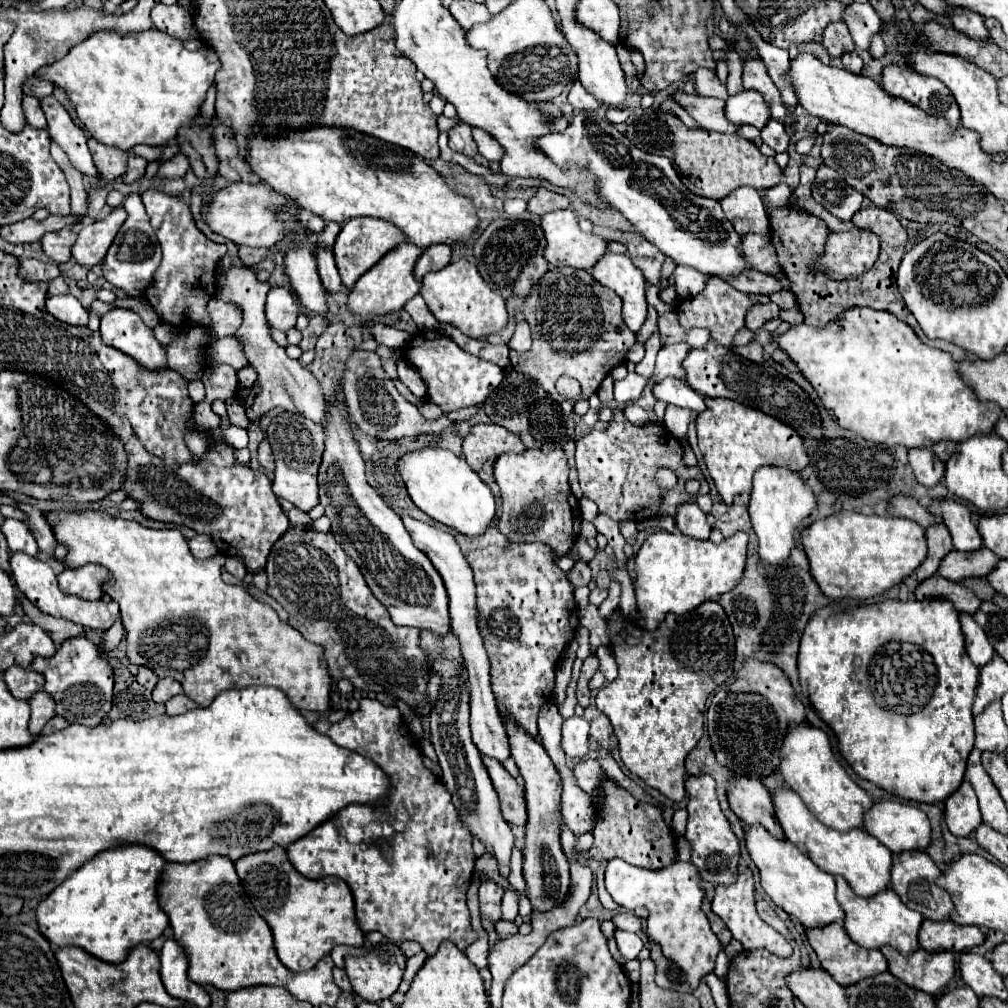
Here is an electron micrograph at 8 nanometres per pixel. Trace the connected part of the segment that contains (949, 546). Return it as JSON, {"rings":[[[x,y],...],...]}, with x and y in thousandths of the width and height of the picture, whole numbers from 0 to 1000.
{"rings":[[[934,520],[934,522],[924,522],[920,524],[920,540],[922,540],[922,548],[918,558],[908,565],[908,573],[912,577],[916,577],[918,573],[926,571],[934,560],[934,556],[945,546],[945,538],[943,538],[943,530],[941,526]]]}

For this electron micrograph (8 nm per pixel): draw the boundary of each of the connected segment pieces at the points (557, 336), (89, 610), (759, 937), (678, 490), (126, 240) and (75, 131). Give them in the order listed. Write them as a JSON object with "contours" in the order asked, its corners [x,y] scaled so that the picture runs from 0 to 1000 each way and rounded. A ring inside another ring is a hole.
{"contours":[[[[551,266],[545,268],[533,282],[535,304],[531,308],[531,292],[523,296],[505,296],[505,321],[495,331],[485,331],[483,339],[487,341],[503,341],[511,329],[511,310],[517,308],[521,317],[527,323],[529,343],[523,349],[505,347],[507,363],[515,371],[529,375],[539,387],[555,399],[555,389],[551,387],[551,379],[555,373],[566,373],[576,381],[576,395],[582,397],[590,391],[604,373],[604,369],[622,357],[622,349],[628,341],[632,341],[632,331],[628,331],[618,315],[616,315],[616,296],[596,284],[582,268],[570,266]]],[[[11,548],[9,560],[11,560],[11,569],[17,579],[17,585],[23,587],[29,597],[33,597],[41,607],[45,607],[49,611],[64,613],[74,619],[82,619],[84,623],[90,623],[90,625],[106,625],[118,613],[116,597],[98,595],[98,599],[96,599],[96,597],[86,597],[86,595],[70,591],[70,589],[63,589],[57,579],[57,569],[53,567],[53,563],[35,552],[27,552],[25,548]]],[[[741,859],[733,861],[729,877],[709,881],[709,891],[705,895],[705,901],[721,917],[727,931],[731,931],[737,937],[739,942],[757,942],[759,940],[759,942],[763,942],[771,948],[777,948],[777,950],[783,950],[783,946],[787,946],[785,937],[773,925],[769,925],[763,917],[759,917],[755,913],[755,909],[751,907],[751,903],[749,903],[749,885],[747,885],[747,867]]],[[[610,407],[608,411],[610,413],[604,425],[600,429],[588,427],[576,437],[572,437],[572,448],[570,448],[570,464],[574,470],[578,492],[588,496],[594,502],[596,510],[602,510],[612,518],[618,516],[636,518],[658,510],[670,512],[674,500],[691,494],[691,490],[686,492],[678,484],[684,474],[691,474],[695,478],[693,490],[701,490],[701,478],[693,462],[682,464],[678,460],[678,446],[674,442],[674,437],[662,425],[650,421],[628,423],[622,419],[616,407]],[[656,462],[666,464],[672,470],[674,478],[668,486],[656,486],[648,480],[650,466]]],[[[128,192],[122,200],[122,206],[126,208],[126,218],[116,230],[104,258],[102,258],[102,274],[114,284],[124,288],[132,296],[140,296],[144,292],[144,286],[152,282],[156,264],[160,262],[160,244],[156,240],[156,234],[148,222],[148,214],[144,210],[144,204],[140,200],[138,192]]],[[[53,95],[41,97],[41,109],[47,115],[51,139],[63,147],[63,151],[68,155],[68,161],[80,173],[96,177],[96,165],[92,165],[92,157],[86,147],[86,137],[82,129],[72,123],[68,111]]]]}

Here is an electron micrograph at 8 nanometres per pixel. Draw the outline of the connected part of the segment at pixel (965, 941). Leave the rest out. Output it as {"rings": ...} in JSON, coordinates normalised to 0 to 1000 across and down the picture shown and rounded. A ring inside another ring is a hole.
{"rings":[[[916,913],[912,923],[912,937],[922,944],[930,944],[930,942],[957,944],[975,935],[977,935],[977,925],[973,921],[951,919],[943,913],[938,913],[938,915]]]}

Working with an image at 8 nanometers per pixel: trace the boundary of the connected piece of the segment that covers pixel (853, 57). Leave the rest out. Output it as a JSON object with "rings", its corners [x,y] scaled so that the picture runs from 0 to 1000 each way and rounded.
{"rings":[[[840,52],[840,54],[836,54],[834,56],[834,62],[836,62],[836,67],[838,69],[842,69],[842,71],[854,71],[854,67],[856,67],[856,60],[854,60],[854,56],[850,54],[850,52]]]}

